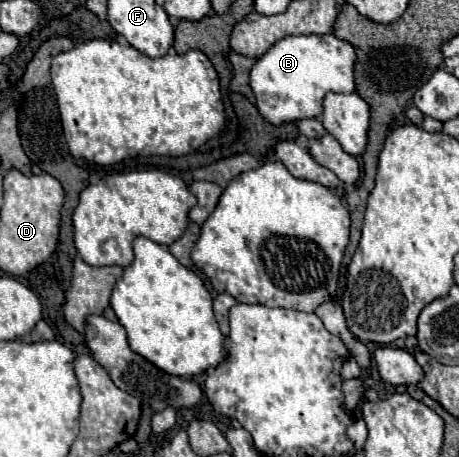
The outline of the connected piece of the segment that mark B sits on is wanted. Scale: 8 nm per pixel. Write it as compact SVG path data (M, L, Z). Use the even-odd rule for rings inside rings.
M299 35L299 37L285 37L277 41L265 55L261 55L253 69L251 69L251 89L255 93L255 105L259 113L265 117L265 121L279 125L289 123L297 119L309 119L319 117L323 107L321 101L325 93L353 93L355 81L353 81L353 65L355 65L355 49L335 35Z

